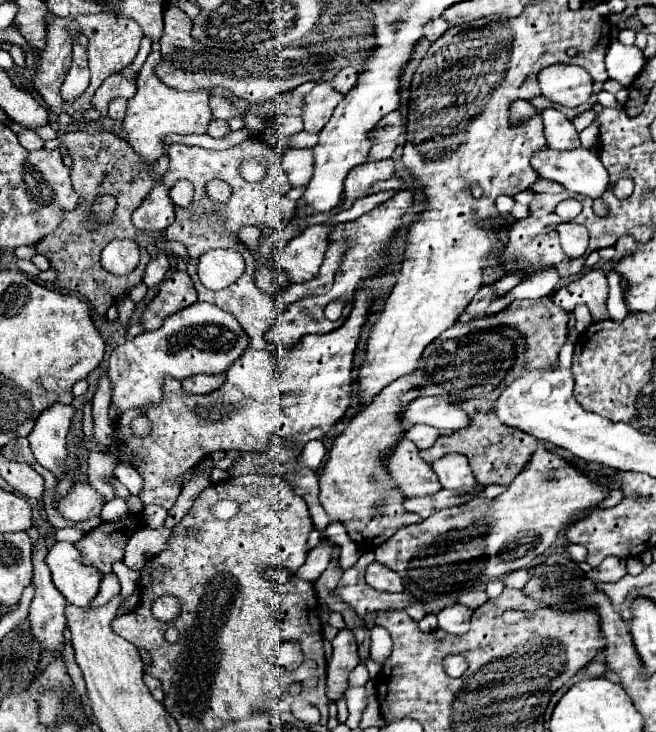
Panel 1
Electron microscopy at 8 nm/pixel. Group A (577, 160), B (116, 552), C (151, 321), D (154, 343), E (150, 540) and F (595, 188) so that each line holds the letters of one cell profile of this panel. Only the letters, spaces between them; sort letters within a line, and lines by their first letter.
A F
B
C
D
E

